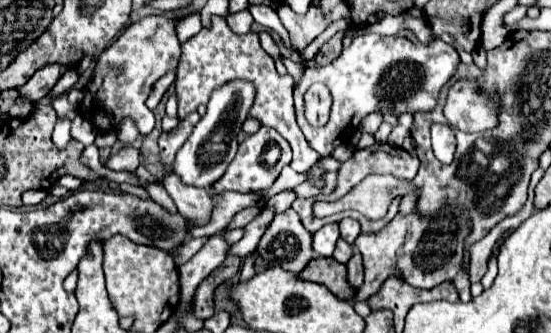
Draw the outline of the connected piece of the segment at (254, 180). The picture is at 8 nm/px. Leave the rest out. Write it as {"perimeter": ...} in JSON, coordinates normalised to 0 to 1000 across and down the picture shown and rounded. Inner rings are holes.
{"perimeter":[[[474,381],[466,399],[452,405],[437,435],[434,435],[434,453],[426,465],[426,483],[416,495],[416,508],[408,514],[408,532],[401,532],[401,544],[394,544],[394,556],[387,556],[387,580],[401,580],[408,568],[419,568],[419,574],[437,574],[437,580],[456,580],[456,574],[470,574],[470,568],[488,568],[499,544],[499,532],[510,520],[510,508],[517,495],[525,495],[528,483],[528,441],[525,429],[499,393],[499,387],[488,387],[488,381]],[[488,429],[503,429],[510,441],[510,477],[492,502],[485,489],[477,489],[474,465],[481,453],[481,435]]]}

